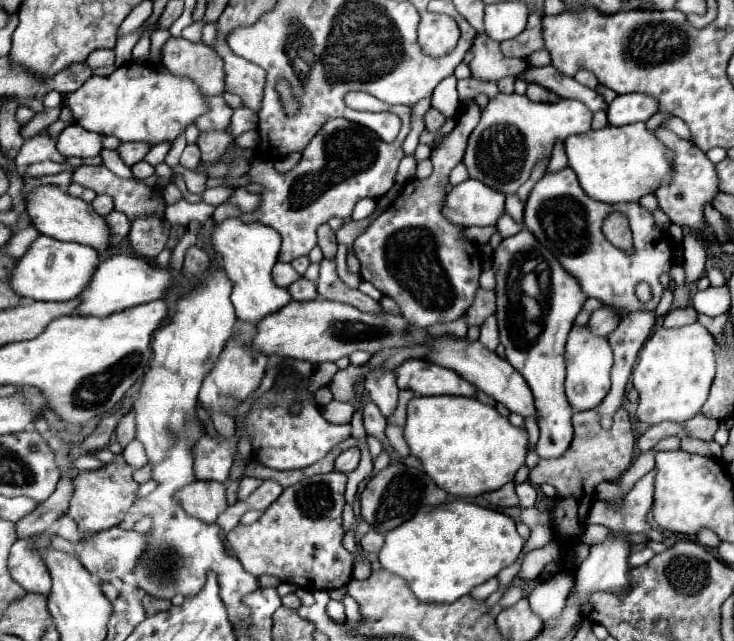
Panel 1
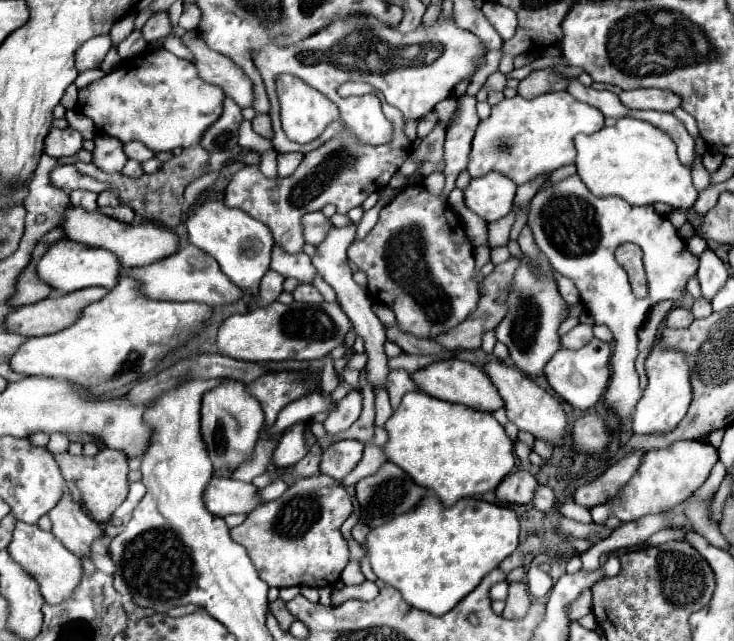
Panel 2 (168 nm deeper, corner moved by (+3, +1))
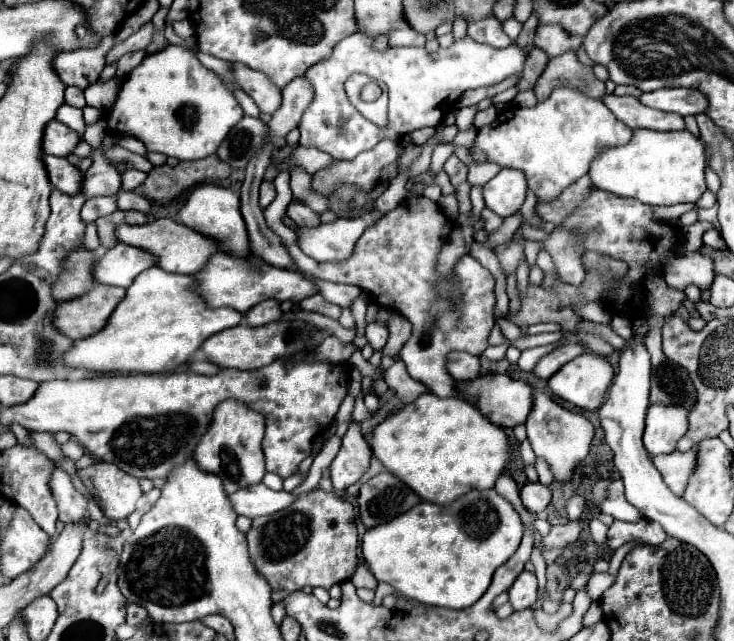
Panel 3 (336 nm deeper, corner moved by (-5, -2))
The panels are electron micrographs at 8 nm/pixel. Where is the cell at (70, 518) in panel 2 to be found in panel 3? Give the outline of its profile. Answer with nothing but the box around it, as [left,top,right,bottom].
[49,469,89,523]

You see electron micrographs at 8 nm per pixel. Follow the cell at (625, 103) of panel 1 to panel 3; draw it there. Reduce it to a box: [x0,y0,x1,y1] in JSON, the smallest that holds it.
[641,87,707,115]

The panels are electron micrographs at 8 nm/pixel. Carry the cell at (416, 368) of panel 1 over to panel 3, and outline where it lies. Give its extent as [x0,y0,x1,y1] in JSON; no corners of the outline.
[457,375,533,427]

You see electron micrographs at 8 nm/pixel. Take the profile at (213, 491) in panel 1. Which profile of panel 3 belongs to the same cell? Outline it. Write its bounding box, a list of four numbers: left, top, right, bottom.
[229,483,297,519]

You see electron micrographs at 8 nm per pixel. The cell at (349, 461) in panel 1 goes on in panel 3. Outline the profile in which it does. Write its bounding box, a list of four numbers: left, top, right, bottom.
[331,423,371,493]

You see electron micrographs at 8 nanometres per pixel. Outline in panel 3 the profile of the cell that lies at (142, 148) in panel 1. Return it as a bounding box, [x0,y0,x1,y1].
[81,137,121,197]

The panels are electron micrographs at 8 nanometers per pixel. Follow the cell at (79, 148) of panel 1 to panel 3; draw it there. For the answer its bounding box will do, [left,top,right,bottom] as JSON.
[43,119,79,157]

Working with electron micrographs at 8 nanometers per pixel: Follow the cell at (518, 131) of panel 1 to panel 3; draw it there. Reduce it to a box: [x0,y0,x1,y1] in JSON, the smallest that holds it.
[473,89,633,205]

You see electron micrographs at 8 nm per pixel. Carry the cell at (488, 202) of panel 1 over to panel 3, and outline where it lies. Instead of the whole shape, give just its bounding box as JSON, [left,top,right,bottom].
[485,169,527,217]

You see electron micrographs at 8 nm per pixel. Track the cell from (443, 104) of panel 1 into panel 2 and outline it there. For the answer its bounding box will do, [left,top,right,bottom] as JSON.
[419,110,439,136]

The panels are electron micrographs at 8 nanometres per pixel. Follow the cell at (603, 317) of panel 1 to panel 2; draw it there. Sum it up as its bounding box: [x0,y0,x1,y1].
[561,324,593,350]

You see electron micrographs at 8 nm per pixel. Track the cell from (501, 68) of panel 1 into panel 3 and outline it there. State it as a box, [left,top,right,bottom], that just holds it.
[467,17,511,49]

